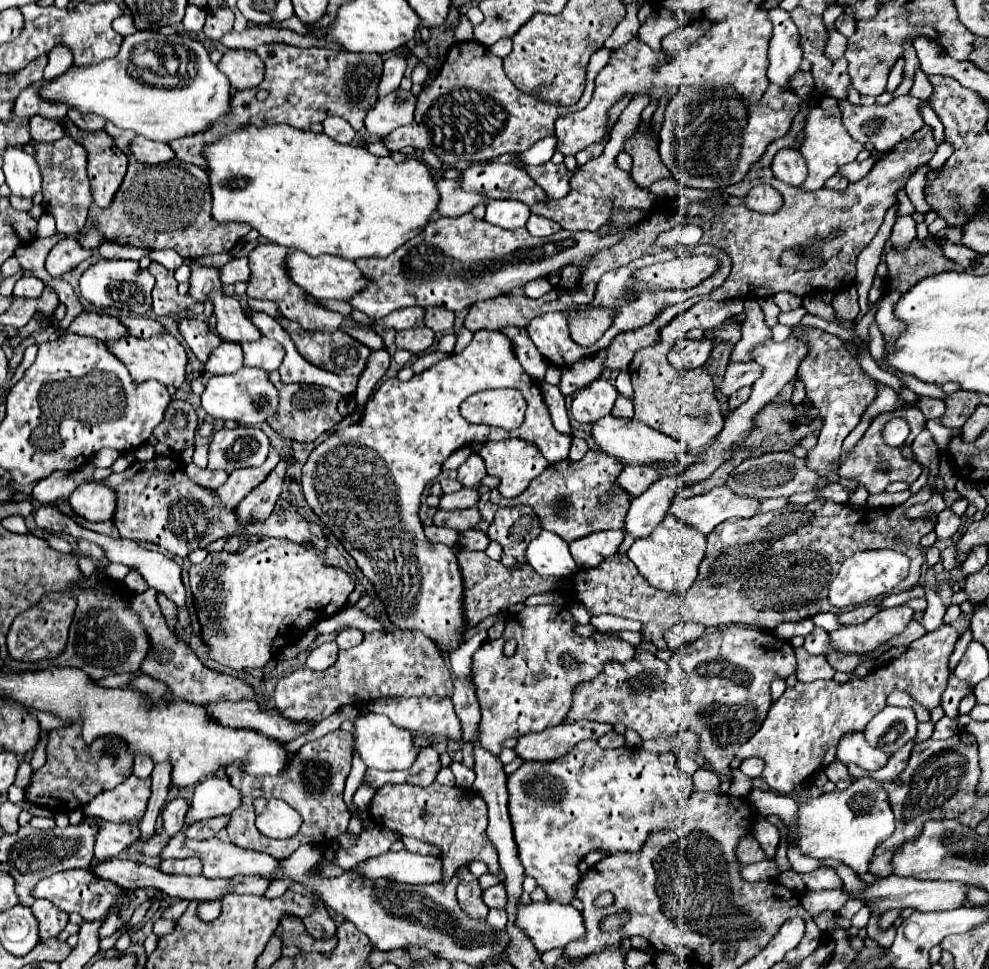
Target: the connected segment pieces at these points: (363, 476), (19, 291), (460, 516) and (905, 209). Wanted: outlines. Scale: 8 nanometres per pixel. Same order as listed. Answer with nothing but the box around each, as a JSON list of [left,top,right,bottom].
[[301,329,573,655],[13,277,45,297],[433,507,481,531],[897,189,913,217]]

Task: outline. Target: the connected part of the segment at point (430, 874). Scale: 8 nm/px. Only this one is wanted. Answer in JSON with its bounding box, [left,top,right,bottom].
[353,851,441,883]

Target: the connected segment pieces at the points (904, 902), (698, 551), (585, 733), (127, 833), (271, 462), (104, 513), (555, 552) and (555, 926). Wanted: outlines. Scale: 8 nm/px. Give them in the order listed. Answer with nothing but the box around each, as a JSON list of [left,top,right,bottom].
[[867,875,973,913],[627,517,707,591],[515,721,613,761],[85,817,141,861],[215,449,281,509],[69,481,115,521],[525,531,577,577],[517,901,585,953]]

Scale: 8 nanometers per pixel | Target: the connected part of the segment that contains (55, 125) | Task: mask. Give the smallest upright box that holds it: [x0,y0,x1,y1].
[31,117,67,141]

